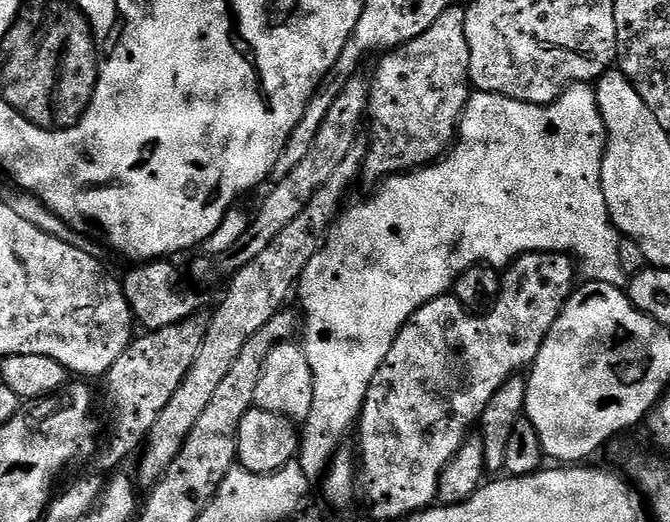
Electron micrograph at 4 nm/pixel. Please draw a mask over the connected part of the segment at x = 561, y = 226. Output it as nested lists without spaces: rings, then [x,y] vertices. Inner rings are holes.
[[[591,83],[572,84],[553,104],[527,104],[498,94],[473,91],[460,116],[458,135],[447,155],[437,160],[435,164],[387,177],[377,187],[381,188],[369,200],[360,200],[353,208],[348,206],[341,211],[336,223],[332,225],[328,239],[324,241],[320,251],[314,254],[314,258],[310,258],[306,270],[300,276],[298,285],[301,308],[299,311],[302,313],[302,336],[304,332],[302,347],[310,362],[314,378],[314,406],[310,406],[308,419],[303,421],[298,453],[298,463],[302,466],[302,472],[306,474],[309,482],[323,481],[334,454],[345,443],[344,435],[351,428],[353,431],[357,427],[360,411],[368,396],[370,382],[374,378],[374,374],[378,374],[378,366],[382,366],[382,358],[386,358],[386,354],[390,354],[390,346],[394,346],[394,338],[398,338],[404,323],[422,306],[426,306],[426,302],[445,295],[455,285],[457,278],[470,266],[475,264],[507,266],[528,252],[562,252],[576,261],[579,275],[585,281],[606,282],[615,288],[625,287],[626,277],[622,270],[622,262],[618,262],[618,250],[622,237],[612,224],[606,206],[606,194],[602,194],[602,158],[607,141],[606,126],[602,122],[602,114],[598,110],[596,89]]]

